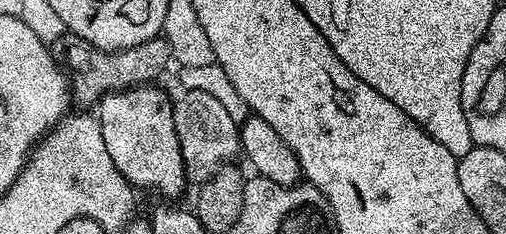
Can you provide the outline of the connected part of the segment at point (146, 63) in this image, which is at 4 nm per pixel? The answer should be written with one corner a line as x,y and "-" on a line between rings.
162,36
144,40
144,44
136,44
123,50
101,50
83,41
79,41
77,45
74,55
70,58
70,66
74,69
72,98
77,105
79,102
82,105
79,107
82,108
93,107
111,90
129,90
132,86
153,83
172,62
169,45

